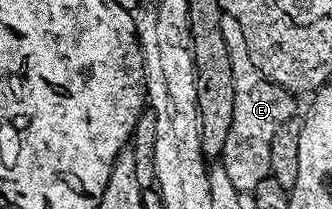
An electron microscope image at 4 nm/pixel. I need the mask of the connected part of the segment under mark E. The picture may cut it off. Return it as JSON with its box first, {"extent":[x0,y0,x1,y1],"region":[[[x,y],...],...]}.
{"extent":[221,16,296,193],"region":[[[232,16],[221,18],[221,34],[225,34],[225,46],[229,46],[229,62],[233,62],[233,126],[229,126],[229,138],[225,138],[221,163],[229,182],[237,186],[239,193],[254,193],[257,182],[270,176],[269,153],[273,137],[285,122],[296,119],[296,97],[281,85],[274,84],[253,66],[249,47],[245,44],[241,22]]]}

